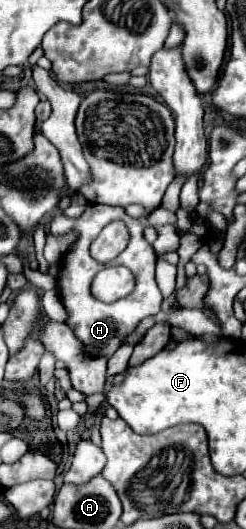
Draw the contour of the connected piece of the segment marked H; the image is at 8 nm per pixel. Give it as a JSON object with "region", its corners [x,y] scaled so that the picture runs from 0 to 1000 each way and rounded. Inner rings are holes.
{"region":[[[378,386],[370,393],[346,397],[346,405],[313,416],[272,412],[256,405],[232,405],[207,416],[207,442],[272,442],[280,435],[305,435],[321,442],[321,450],[305,454],[305,461],[289,461],[289,469],[256,480],[256,499],[232,522],[232,548],[240,548],[240,567],[264,578],[280,601],[272,601],[272,616],[297,620],[305,635],[321,639],[321,647],[337,650],[346,673],[459,673],[459,665],[484,662],[484,654],[500,650],[500,643],[516,643],[516,635],[557,620],[565,605],[598,601],[598,597],[630,597],[654,586],[654,571],[663,560],[638,544],[630,533],[630,473],[622,465],[589,454],[581,435],[598,427],[671,427],[679,423],[711,425],[720,420],[715,405],[671,397],[671,393],[638,393],[614,401],[606,412],[533,412],[500,393],[484,389],[435,389],[435,386]],[[459,416],[500,416],[533,439],[533,457],[524,465],[435,503],[516,503],[541,510],[549,526],[557,526],[557,541],[549,552],[484,571],[459,575],[427,575],[402,571],[378,556],[370,556],[370,533],[386,526],[386,518],[402,510],[427,507],[427,499],[378,491],[362,484],[362,465],[378,457],[378,450],[402,446],[402,439],[419,435],[419,423],[443,423]]]}

